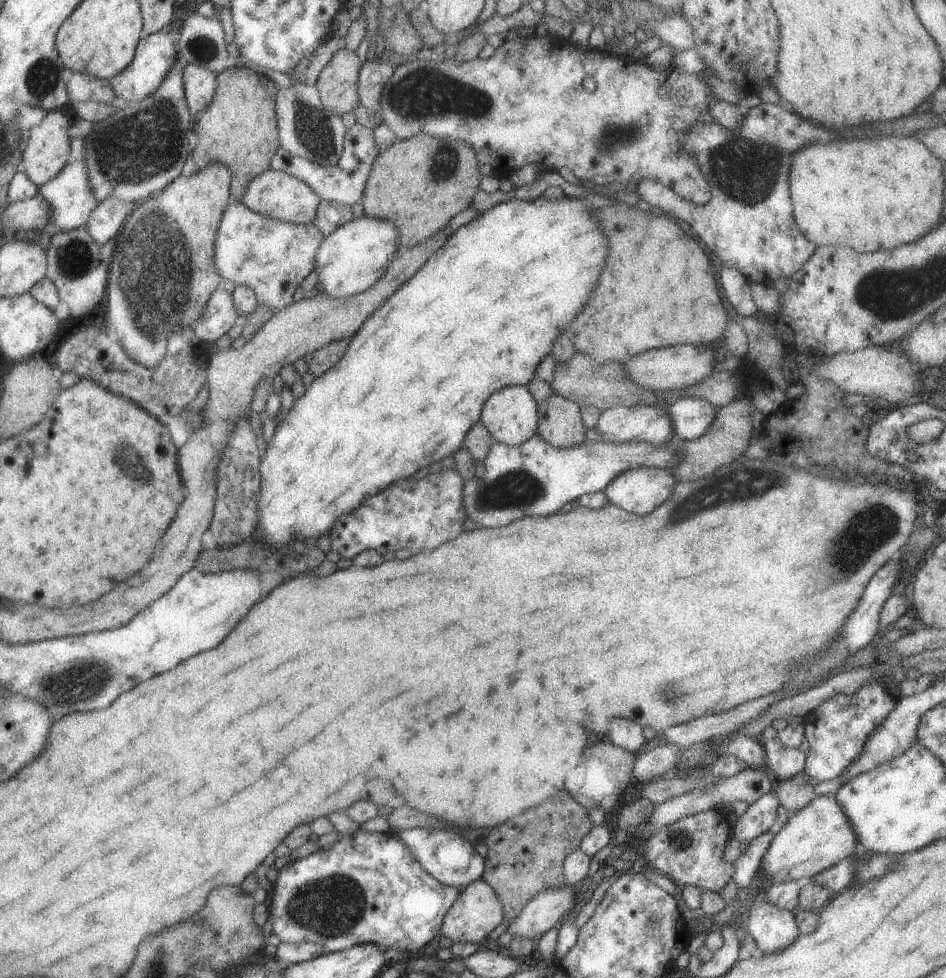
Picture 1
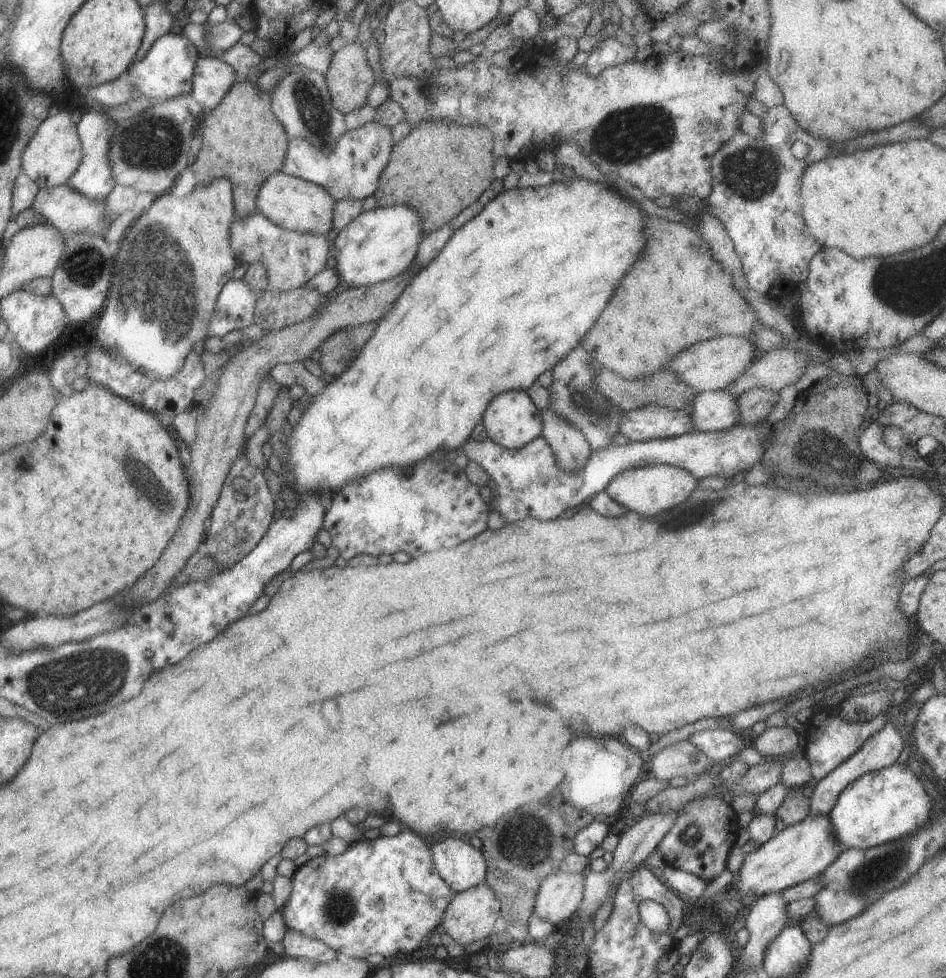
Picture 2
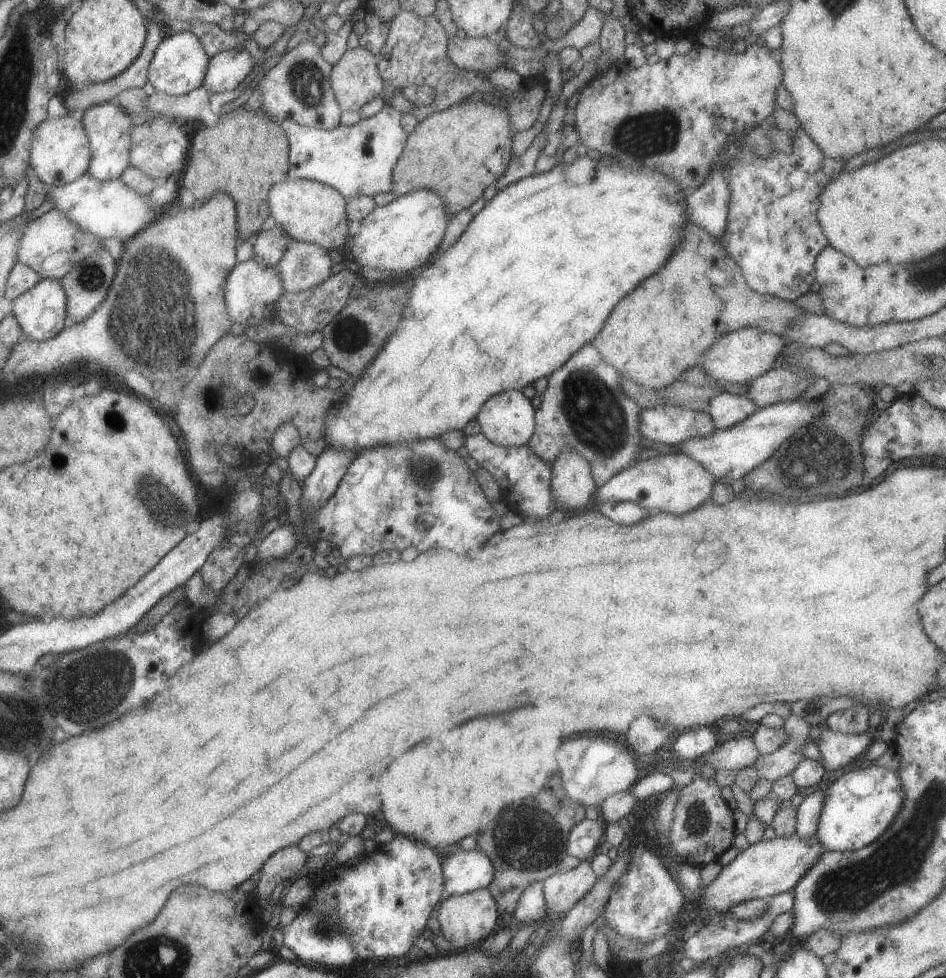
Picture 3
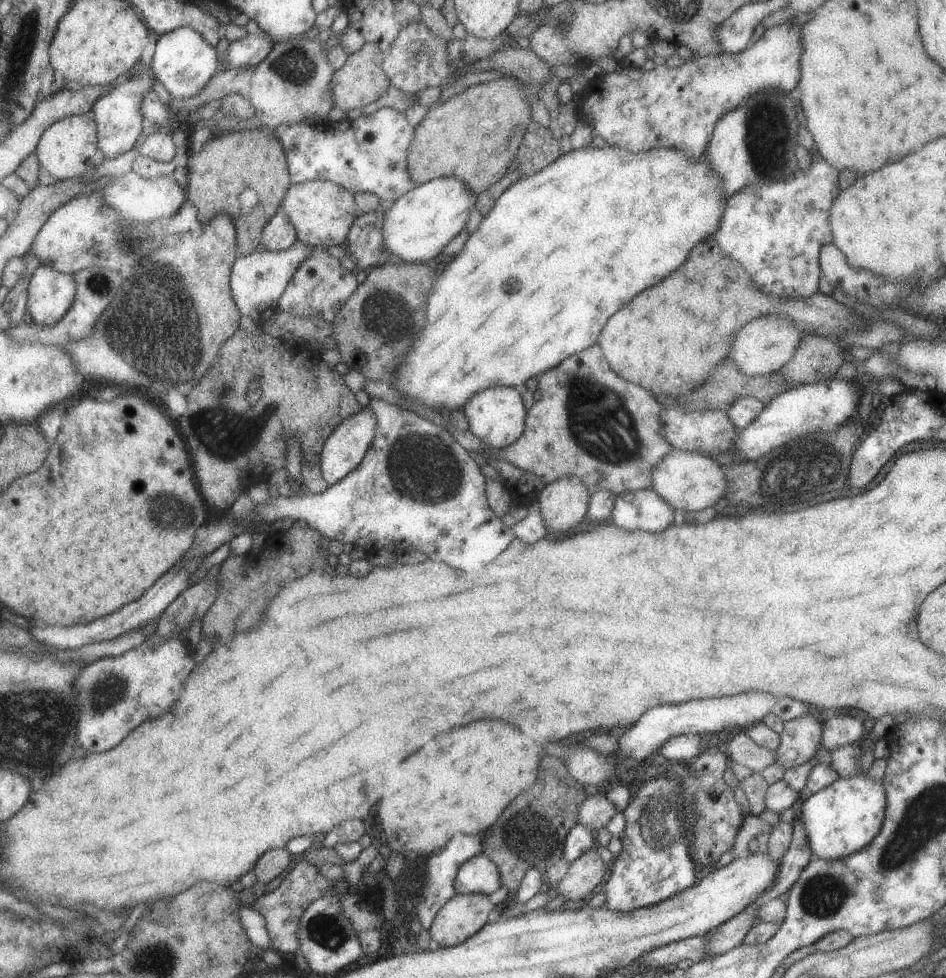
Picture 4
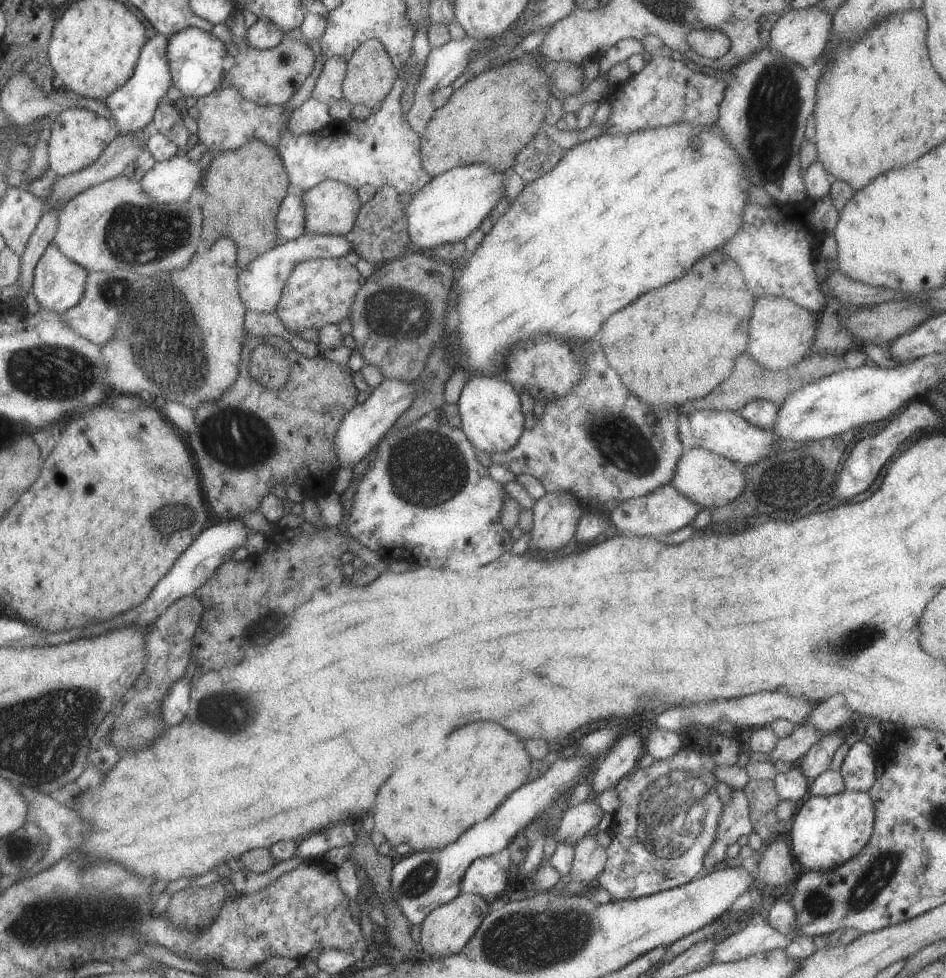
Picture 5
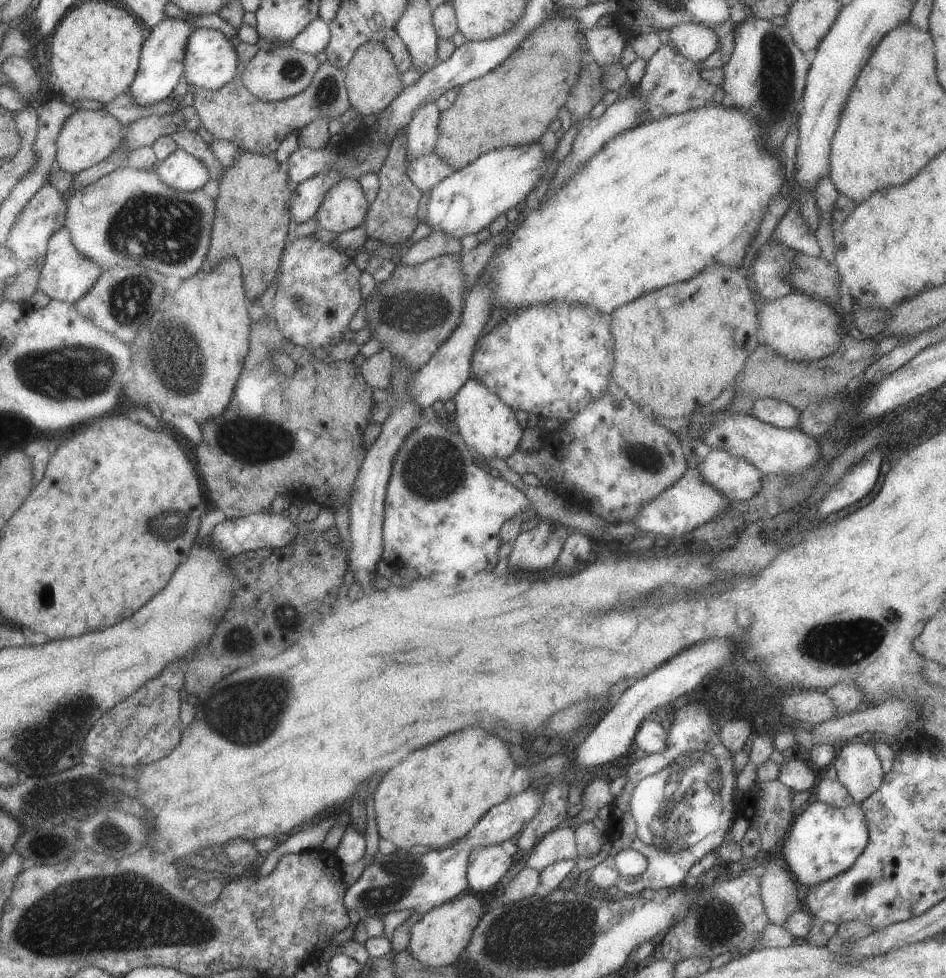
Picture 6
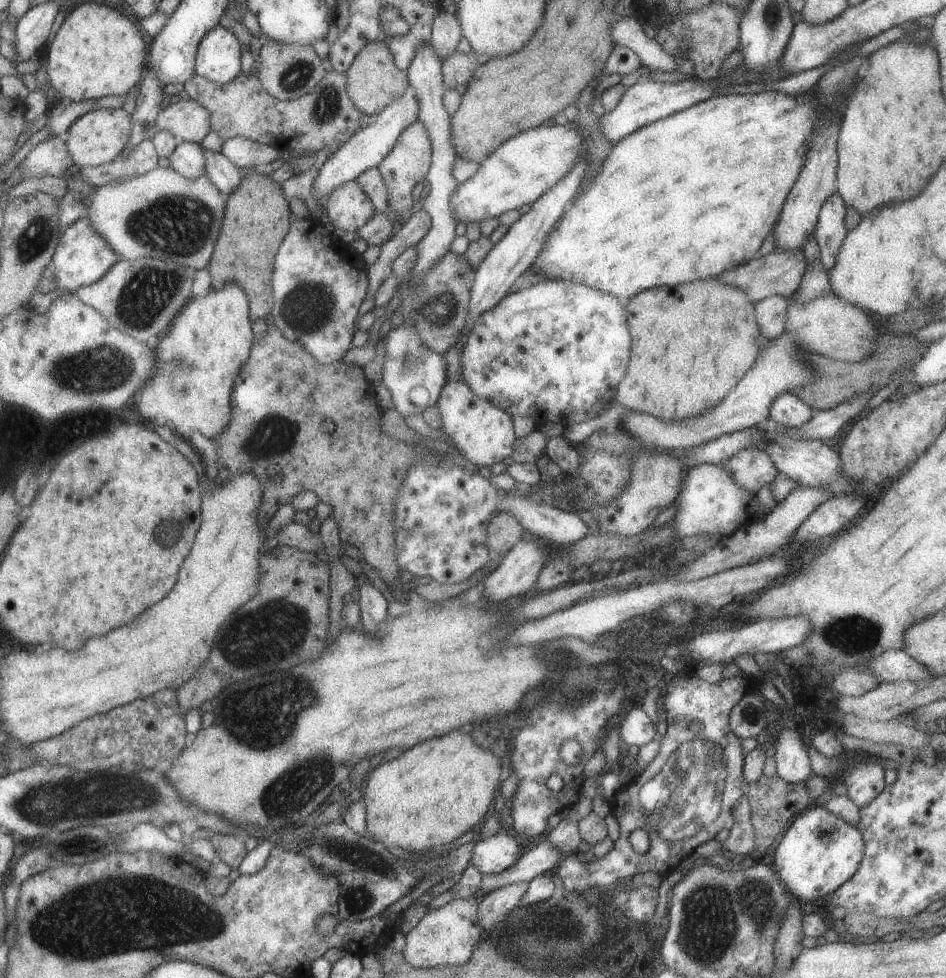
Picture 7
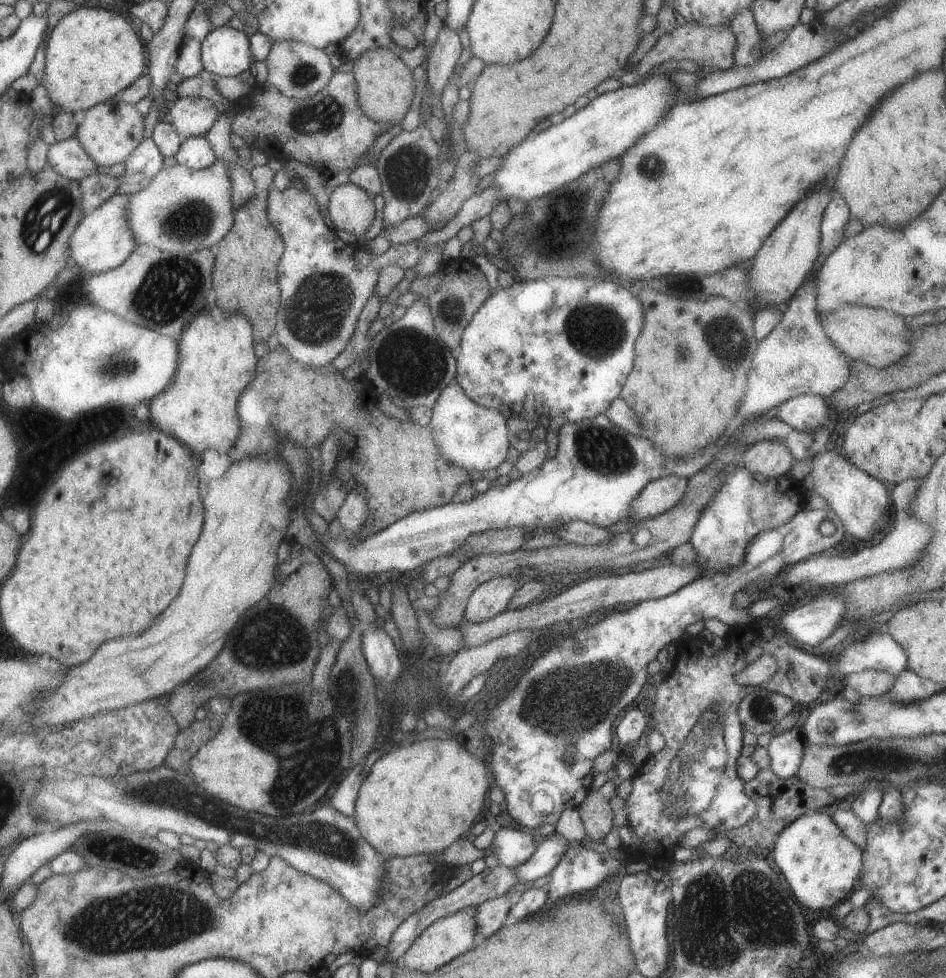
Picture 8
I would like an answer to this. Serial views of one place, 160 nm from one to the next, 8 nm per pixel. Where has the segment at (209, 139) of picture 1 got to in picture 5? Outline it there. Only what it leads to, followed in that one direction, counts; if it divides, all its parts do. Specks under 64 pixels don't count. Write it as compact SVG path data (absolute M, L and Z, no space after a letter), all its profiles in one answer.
M251 139L243 146L232 151L220 152L204 173L201 188L206 199L202 208L202 231L200 245L209 248L219 237L230 238L236 246L236 264L239 270L244 269L260 253L275 247L273 243L279 238L276 231L276 214L281 201L286 197L288 174L276 147L270 147L263 141Z

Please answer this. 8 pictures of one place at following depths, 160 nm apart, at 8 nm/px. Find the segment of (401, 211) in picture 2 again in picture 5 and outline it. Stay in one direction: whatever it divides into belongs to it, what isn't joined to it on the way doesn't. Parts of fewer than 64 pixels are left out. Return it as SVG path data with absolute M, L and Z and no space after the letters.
M470 164L450 168L448 171L434 176L423 188L412 194L409 204L404 205L404 218L410 240L410 250L429 254L430 248L440 244L462 241L475 229L479 229L483 218L490 214L492 208L504 194L504 186L501 183L503 171L496 171L493 167L488 166L493 165Z

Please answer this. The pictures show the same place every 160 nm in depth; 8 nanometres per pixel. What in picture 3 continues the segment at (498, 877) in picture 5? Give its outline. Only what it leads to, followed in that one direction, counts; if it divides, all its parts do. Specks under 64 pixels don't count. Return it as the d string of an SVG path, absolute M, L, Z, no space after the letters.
M478 849L461 850L441 863L443 887L446 895L463 895L481 888L488 888L493 879L493 866L489 858Z

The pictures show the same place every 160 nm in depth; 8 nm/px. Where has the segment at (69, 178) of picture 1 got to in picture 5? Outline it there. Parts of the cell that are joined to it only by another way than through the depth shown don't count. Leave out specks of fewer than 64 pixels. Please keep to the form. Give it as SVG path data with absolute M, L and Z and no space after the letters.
M155 33L153 38L146 39L139 51L131 78L104 98L103 102L110 110L110 118L115 119L117 133L134 133L150 124L159 101L166 98L167 88L172 84L166 44L167 37L159 33Z

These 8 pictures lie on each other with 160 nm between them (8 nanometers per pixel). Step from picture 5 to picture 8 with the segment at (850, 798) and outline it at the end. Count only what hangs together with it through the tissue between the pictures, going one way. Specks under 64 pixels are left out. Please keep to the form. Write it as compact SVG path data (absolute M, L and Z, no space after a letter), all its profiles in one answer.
M815 810L791 821L777 835L773 858L793 896L809 910L827 910L857 889L862 867L861 855L841 829L822 810Z

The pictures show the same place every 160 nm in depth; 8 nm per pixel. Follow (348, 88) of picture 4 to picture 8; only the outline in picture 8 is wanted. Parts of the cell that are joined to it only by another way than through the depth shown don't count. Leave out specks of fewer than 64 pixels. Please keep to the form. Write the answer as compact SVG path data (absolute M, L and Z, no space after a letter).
M380 47L365 50L357 60L350 62L352 64L350 73L355 79L356 102L361 112L380 125L400 123L411 106L414 94L415 80L411 69L389 49Z

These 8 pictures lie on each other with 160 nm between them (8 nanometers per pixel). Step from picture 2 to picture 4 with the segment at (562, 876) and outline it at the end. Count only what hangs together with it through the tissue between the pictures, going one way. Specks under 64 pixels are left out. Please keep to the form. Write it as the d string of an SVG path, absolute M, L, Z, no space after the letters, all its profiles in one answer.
M593 847L570 863L567 873L555 884L555 888L551 888L551 884L545 887L555 896L563 896L564 901L585 900L603 880L606 868L596 852L596 847Z

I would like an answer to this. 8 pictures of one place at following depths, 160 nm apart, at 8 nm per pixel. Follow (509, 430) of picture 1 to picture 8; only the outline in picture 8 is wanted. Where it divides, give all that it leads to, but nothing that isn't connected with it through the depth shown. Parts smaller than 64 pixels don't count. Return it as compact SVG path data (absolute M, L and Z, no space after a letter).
M447 384L431 409L432 442L448 463L456 464L467 472L487 472L505 460L511 436L505 425L506 418L499 412L475 404L457 384Z

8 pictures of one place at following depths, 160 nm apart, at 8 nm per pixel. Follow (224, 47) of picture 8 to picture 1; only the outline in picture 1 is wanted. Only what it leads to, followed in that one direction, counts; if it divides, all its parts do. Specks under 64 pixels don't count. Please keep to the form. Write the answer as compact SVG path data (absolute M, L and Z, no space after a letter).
M162 30L140 38L131 63L127 64L119 74L109 78L111 92L115 94L115 98L123 99L128 105L143 100L163 82L163 74L171 70L171 64L175 64L175 58L178 58L178 53L176 48L173 48L173 40L168 32Z

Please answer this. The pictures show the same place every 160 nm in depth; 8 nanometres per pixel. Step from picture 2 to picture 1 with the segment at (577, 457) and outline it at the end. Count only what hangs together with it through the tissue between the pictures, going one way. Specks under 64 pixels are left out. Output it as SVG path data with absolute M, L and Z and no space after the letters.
M559 395L537 402L537 434L554 448L571 448L585 439L579 407Z

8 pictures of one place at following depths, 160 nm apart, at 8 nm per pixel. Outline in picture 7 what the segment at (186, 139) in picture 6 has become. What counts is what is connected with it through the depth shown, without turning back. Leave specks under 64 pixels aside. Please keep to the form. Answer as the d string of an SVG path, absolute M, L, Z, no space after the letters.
M205 148L201 150L203 150L204 176L207 176L207 180L224 196L233 192L237 184L253 172L253 168L233 166L221 153L211 152Z

